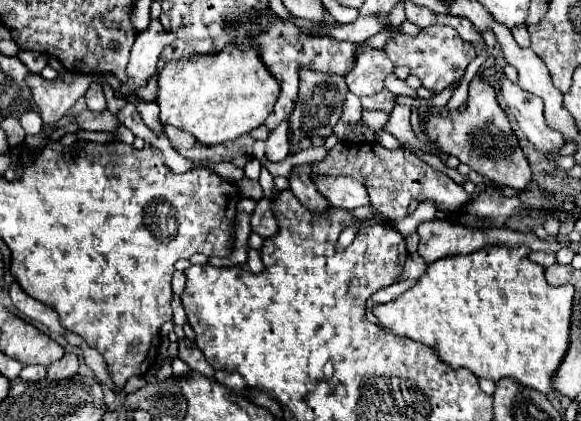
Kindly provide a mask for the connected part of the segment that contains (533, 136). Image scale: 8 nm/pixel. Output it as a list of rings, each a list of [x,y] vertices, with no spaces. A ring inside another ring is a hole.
[[[503,72],[497,76],[495,82],[497,82],[497,88],[499,88],[503,100],[507,102],[509,110],[513,112],[521,132],[529,138],[529,142],[535,144],[535,148],[545,156],[555,154],[557,148],[563,146],[563,138],[559,136],[559,132],[553,132],[545,124],[543,100],[539,100],[537,96],[521,90]]]

